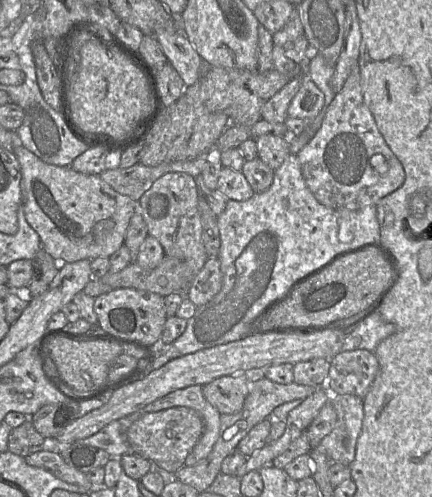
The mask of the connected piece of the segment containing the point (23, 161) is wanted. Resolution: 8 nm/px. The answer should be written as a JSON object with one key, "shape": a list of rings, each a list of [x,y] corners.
{"shape":[[[23,145],[13,153],[20,164],[27,192],[25,218],[38,233],[42,248],[55,260],[66,263],[109,258],[124,244],[130,219],[137,211],[136,201],[116,192],[98,175],[48,164]]]}

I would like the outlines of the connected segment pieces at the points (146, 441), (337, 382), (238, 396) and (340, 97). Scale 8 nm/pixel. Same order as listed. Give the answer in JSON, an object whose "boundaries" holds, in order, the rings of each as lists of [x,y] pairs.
{"boundaries":[[[[173,407],[153,413],[143,413],[125,431],[130,452],[147,460],[153,460],[164,470],[164,475],[174,477],[184,466],[185,460],[200,440],[204,422],[199,412],[188,407]]],[[[364,349],[342,351],[330,361],[326,389],[332,395],[351,394],[364,398],[379,370],[373,352]]],[[[244,373],[219,377],[202,387],[205,399],[221,415],[239,412],[250,390]]],[[[358,66],[327,107],[320,129],[297,157],[307,187],[319,203],[331,209],[358,210],[375,206],[405,180],[402,164],[386,144],[363,100]]]]}

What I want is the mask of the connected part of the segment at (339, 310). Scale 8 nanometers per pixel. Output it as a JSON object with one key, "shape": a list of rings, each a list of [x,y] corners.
{"shape":[[[380,245],[342,254],[329,267],[298,285],[288,298],[263,311],[254,320],[252,332],[297,331],[333,324],[366,309],[375,311],[396,277],[393,259]]]}

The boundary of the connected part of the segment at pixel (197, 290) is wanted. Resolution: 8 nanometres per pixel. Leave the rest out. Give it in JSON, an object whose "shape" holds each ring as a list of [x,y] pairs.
{"shape":[[[219,257],[208,258],[192,281],[187,296],[196,307],[204,305],[220,292],[222,283]]]}

